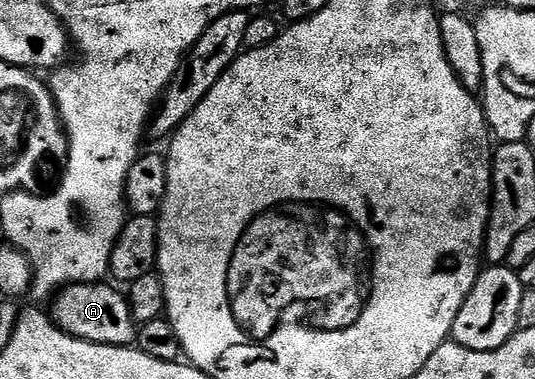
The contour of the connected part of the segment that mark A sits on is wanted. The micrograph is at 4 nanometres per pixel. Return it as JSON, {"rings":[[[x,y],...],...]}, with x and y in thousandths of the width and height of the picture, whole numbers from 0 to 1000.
{"rings":[[[207,747],[174,752],[127,752],[101,776],[93,797],[92,834],[103,860],[153,900],[172,900],[183,910],[237,916],[254,897],[256,860],[245,831],[245,799],[230,784]]]}

